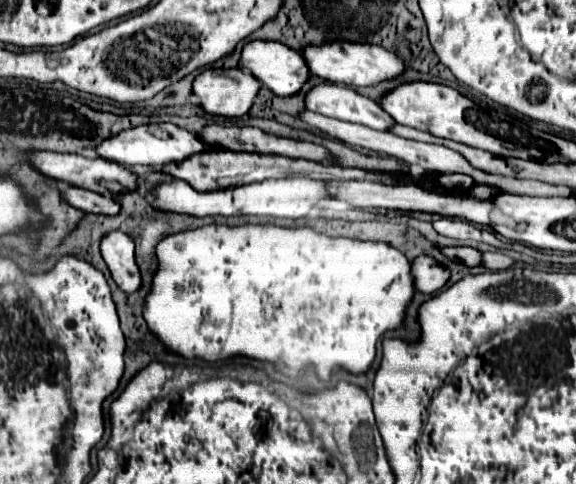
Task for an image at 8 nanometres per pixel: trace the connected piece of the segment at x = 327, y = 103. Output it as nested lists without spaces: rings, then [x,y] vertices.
[[[323,82],[313,86],[305,94],[305,108],[329,118],[365,124],[375,130],[389,130],[393,124],[391,116],[387,116],[375,100],[361,96],[343,84]]]

